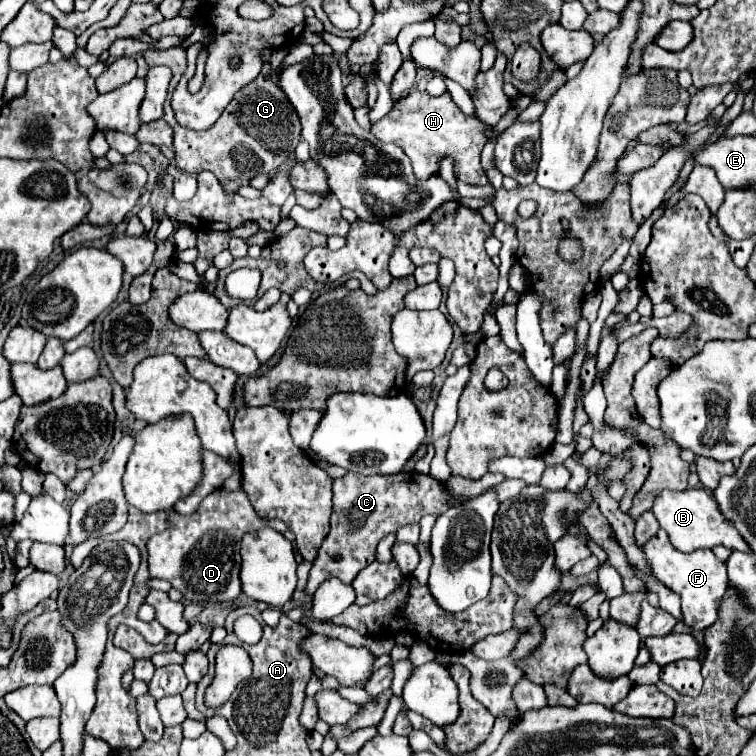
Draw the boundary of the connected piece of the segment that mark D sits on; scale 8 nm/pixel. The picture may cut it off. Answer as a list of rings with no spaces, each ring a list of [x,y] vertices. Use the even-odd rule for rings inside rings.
[[[218,489],[204,499],[204,505],[192,515],[184,517],[176,511],[168,515],[170,527],[162,533],[156,533],[148,539],[148,565],[150,575],[156,579],[166,579],[182,591],[188,601],[204,603],[204,601],[218,601],[218,603],[232,603],[242,593],[240,585],[240,543],[242,537],[250,531],[272,527],[272,529],[286,529],[286,525],[278,519],[260,519],[256,517],[248,495],[238,491]]]

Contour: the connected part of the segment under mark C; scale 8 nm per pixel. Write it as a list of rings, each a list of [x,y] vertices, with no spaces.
[[[418,471],[368,477],[346,473],[344,477],[334,479],[332,525],[312,565],[306,591],[314,593],[328,577],[338,577],[344,583],[352,583],[354,577],[374,561],[376,545],[382,537],[396,533],[402,525],[418,523],[422,515],[442,515],[446,509],[460,503],[464,503],[464,499],[454,497],[446,483],[440,483],[434,477],[422,475]]]

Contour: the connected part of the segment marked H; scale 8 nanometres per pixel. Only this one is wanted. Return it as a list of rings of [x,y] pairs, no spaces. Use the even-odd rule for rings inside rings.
[[[414,91],[414,95],[400,97],[390,113],[376,121],[370,129],[376,139],[398,145],[412,161],[412,169],[418,179],[430,177],[438,169],[442,155],[452,155],[460,181],[468,185],[488,185],[488,177],[480,167],[480,149],[486,143],[484,123],[476,117],[468,117],[452,101],[450,93],[432,97],[426,91]]]

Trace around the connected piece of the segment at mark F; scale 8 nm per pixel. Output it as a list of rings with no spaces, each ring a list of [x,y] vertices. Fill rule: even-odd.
[[[662,529],[644,545],[644,553],[656,579],[682,597],[682,621],[694,631],[708,629],[718,619],[720,603],[728,591],[726,565],[718,561],[710,549],[700,549],[694,553],[682,553],[674,549],[668,533],[664,533]]]

